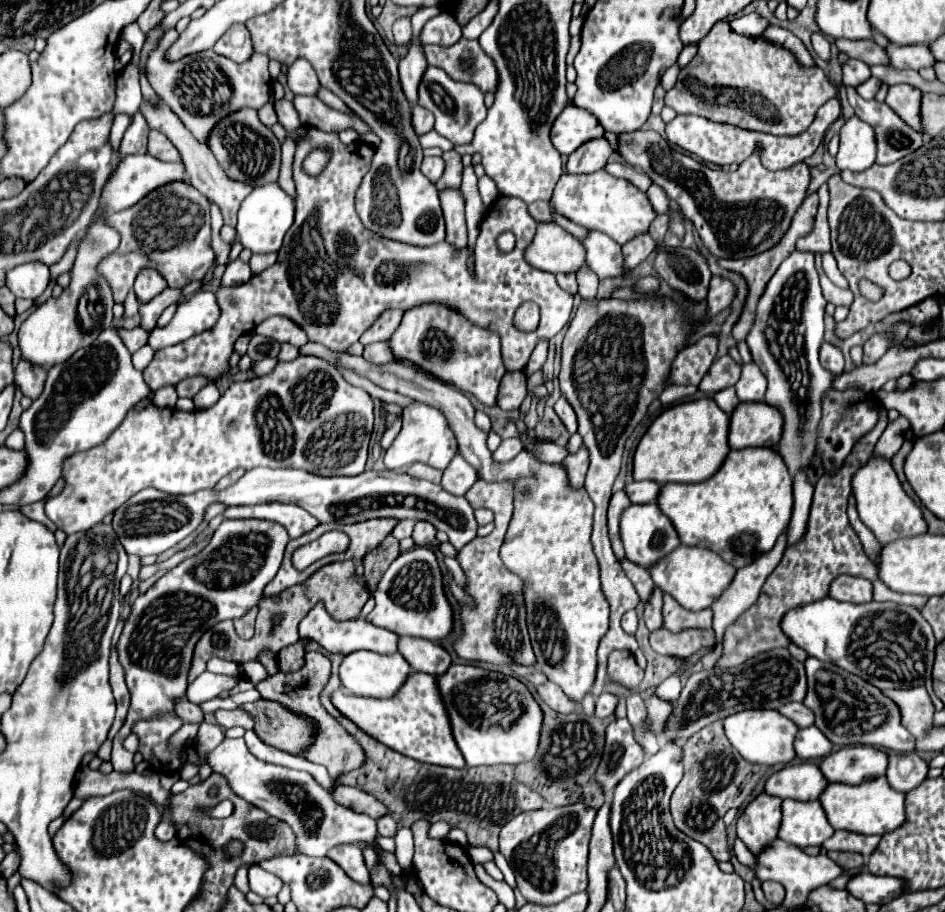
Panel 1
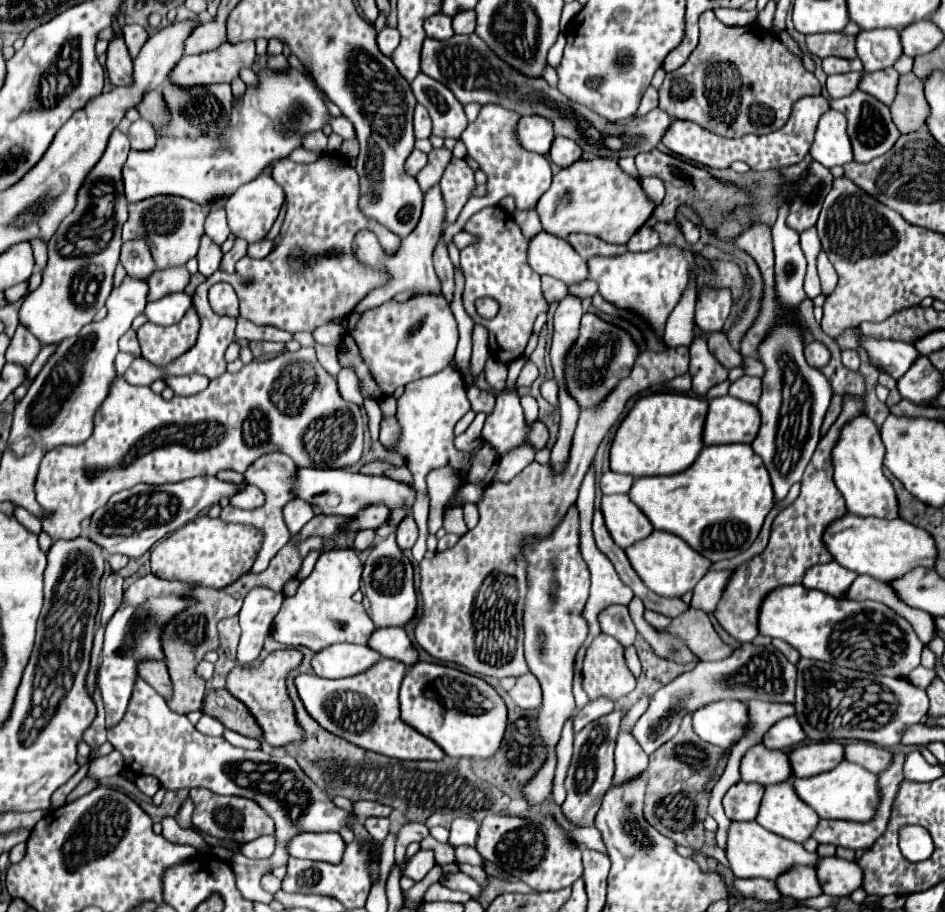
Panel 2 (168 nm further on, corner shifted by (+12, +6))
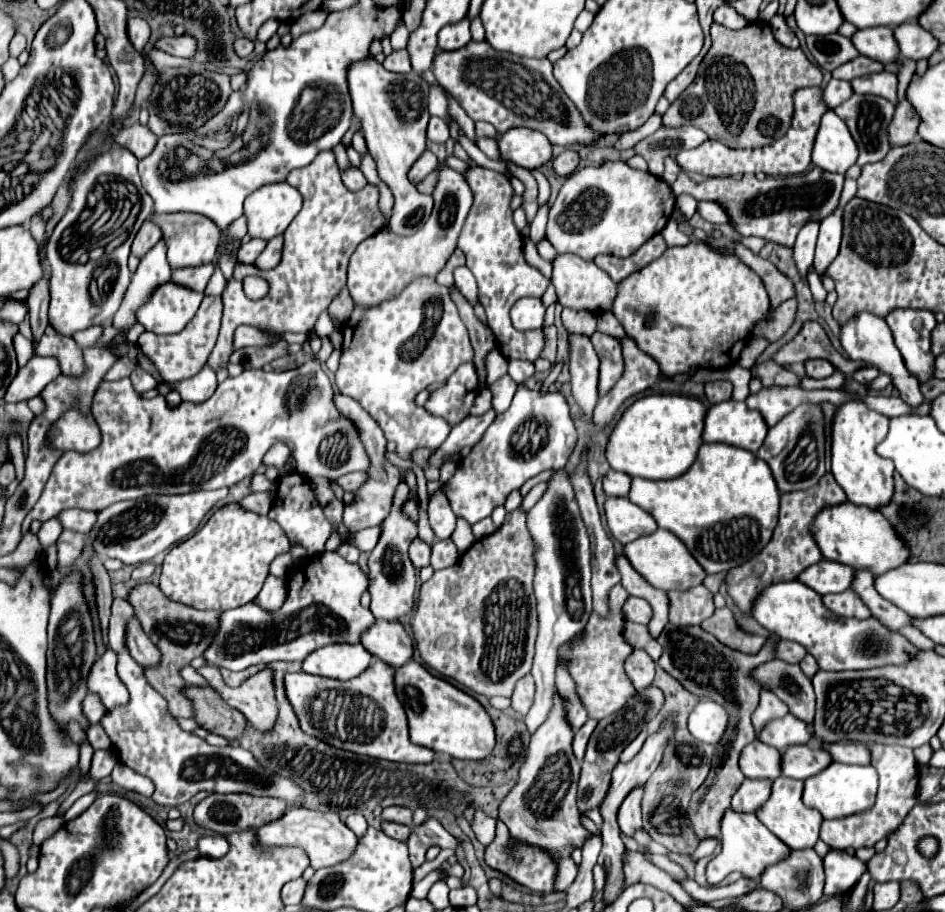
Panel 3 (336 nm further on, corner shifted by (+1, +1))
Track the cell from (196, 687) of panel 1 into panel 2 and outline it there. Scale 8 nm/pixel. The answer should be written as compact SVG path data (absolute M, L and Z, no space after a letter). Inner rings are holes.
M255 586L245 596L245 604L239 612L239 624L243 630L239 642L239 662L243 666L249 666L257 660L263 648L263 640L269 636L271 622L279 612L283 598L283 592L273 592L265 586Z

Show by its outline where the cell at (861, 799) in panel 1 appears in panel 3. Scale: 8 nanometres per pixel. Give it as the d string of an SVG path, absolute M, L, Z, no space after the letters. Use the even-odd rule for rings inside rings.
M832 763L826 771L820 775L804 781L804 805L818 809L824 819L840 819L848 815L862 813L876 803L878 793L878 773L872 765L844 765L844 763Z

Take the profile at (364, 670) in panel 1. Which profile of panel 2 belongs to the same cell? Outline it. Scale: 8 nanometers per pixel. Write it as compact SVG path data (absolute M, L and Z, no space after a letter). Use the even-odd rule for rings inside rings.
M333 644L311 658L311 668L321 678L347 678L371 668L379 658L369 646Z

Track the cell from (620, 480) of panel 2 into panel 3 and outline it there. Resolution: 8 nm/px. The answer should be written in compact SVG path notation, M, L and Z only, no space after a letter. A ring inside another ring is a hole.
M608 471L604 477L604 491L610 497L628 497L630 491L630 483L632 477L626 473L618 473L618 471Z

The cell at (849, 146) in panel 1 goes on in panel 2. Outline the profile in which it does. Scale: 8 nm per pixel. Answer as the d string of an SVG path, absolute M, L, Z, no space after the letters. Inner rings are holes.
M827 110L819 118L809 154L825 168L833 168L837 164L843 166L853 160L851 142L847 136L847 118L841 112Z

